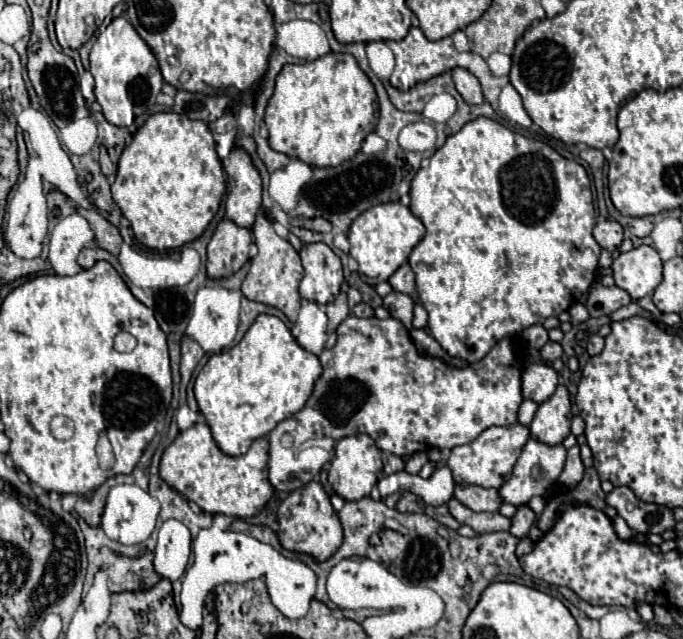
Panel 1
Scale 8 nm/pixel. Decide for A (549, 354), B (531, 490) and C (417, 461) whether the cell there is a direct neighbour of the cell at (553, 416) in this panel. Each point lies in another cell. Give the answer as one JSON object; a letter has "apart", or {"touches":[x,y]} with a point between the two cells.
{"A":"apart","B":{"touches":[545,442]},"C":"apart"}

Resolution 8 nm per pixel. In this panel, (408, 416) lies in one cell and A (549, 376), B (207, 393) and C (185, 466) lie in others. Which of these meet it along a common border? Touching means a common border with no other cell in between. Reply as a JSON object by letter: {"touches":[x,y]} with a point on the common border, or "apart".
{"A":{"touches":[520,383]},"B":{"touches":[305,401]},"C":{"touches":[267,465]}}

